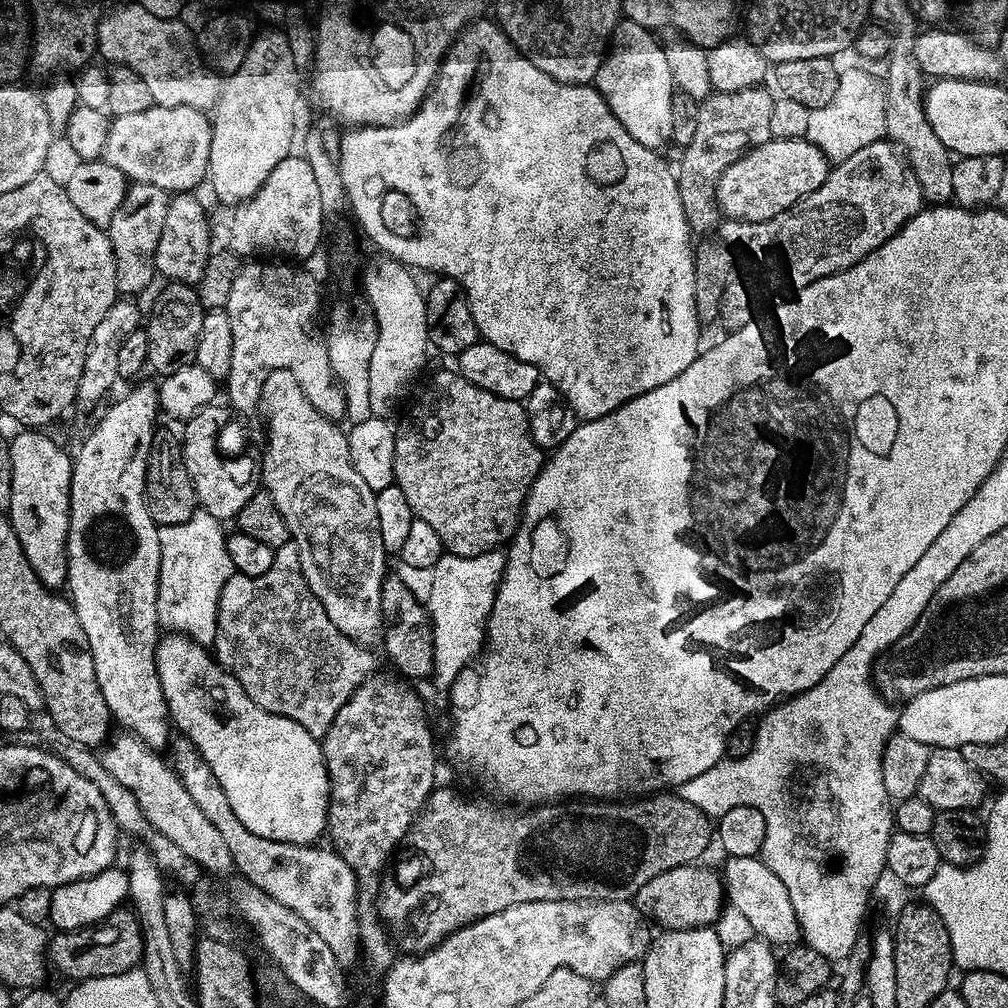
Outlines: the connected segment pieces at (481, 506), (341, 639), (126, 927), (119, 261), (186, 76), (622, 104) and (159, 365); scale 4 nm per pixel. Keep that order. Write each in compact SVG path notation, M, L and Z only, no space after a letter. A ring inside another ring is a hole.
M458 371L436 372L420 388L420 393L416 396L416 401L404 412L404 417L400 420L400 425L395 425L396 441L394 442L394 482L406 494L406 502L410 502L410 510L413 517L422 522L426 522L431 530L438 536L443 544L445 553L452 553L458 556L476 556L483 552L497 551L516 532L520 520L516 515L524 508L524 503L530 500L528 491L530 482L538 478L546 463L545 449L539 448L534 442L532 431L528 429L528 413L524 411L524 405L519 400L507 400L499 397L498 394L491 393L490 390L480 389L473 382L468 382L466 378L460 376Z
M289 540L275 549L275 553L276 558L270 570L262 575L234 572L223 584L216 615L216 631L222 636L222 642L214 642L212 648L220 648L214 654L217 663L238 678L247 696L260 709L288 717L302 725L312 737L321 739L332 725L338 710L352 696L353 690L375 671L374 658L365 645L355 644L350 637L338 631L326 614L325 607L306 594L296 574L296 568L301 568L296 544Z
M124 906L117 908L99 924L90 928L57 931L55 935L49 939L47 959L51 967L53 964L62 975L69 976L72 982L122 974L141 963L143 934L140 932L136 914Z
M131 183L123 203L110 220L106 231L111 240L114 273L116 272L118 288L123 295L135 296L134 294L146 289L153 278L156 278L154 252L164 228L169 199L165 190L159 187Z
M132 2L123 8L117 7L111 14L105 15L100 22L100 29L96 31L96 46L99 55L105 56L113 65L129 67L146 82L147 88L153 94L153 105L162 107L193 107L196 111L207 113L219 102L222 76L208 67L200 54L197 37L179 19L163 20L150 10L140 7L139 3Z
M624 18L612 31L612 39L608 45L607 52L604 53L604 60L598 66L598 74L594 81L594 86L600 92L600 99L614 114L618 122L642 146L647 148L663 149L671 141L671 100L674 93L670 65L666 63L664 44L656 41L653 29L644 28L638 22Z
M168 282L160 297L152 304L152 313L146 316L148 333L148 368L163 378L180 367L191 365L196 359L198 334L202 332L205 309L195 287L190 284Z

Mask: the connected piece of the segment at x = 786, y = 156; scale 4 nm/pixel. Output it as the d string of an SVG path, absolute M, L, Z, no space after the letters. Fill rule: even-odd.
M786 138L785 140L767 140L762 146L752 148L734 166L726 166L726 174L718 178L718 190L716 191L716 201L721 213L732 220L737 220L740 224L755 226L790 210L802 198L814 194L822 182L826 182L830 171L830 161L822 150L807 139Z

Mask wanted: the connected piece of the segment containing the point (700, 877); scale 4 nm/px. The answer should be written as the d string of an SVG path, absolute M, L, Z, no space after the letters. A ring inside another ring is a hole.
M699 865L676 867L664 871L646 882L632 901L636 909L653 923L658 922L665 931L709 927L717 922L724 910L726 891L723 879L716 871Z

